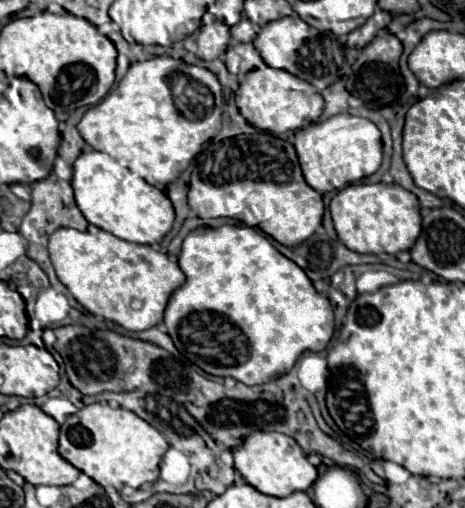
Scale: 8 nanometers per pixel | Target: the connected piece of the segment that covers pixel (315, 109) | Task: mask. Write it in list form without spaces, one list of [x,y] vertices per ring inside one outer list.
[[[269,66],[255,68],[245,74],[245,80],[241,82],[239,90],[235,92],[235,104],[243,118],[259,130],[267,130],[273,134],[283,134],[289,130],[301,130],[313,122],[319,120],[323,110],[323,98],[315,91],[311,84],[305,80],[299,80],[297,76],[275,70]]]

